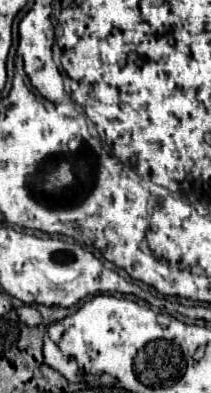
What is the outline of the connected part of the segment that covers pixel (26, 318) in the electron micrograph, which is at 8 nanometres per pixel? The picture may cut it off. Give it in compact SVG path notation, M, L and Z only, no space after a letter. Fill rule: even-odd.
M21 306L21 308L17 308L17 316L19 316L19 320L21 320L23 324L27 324L29 328L35 328L35 326L41 324L41 314L39 314L37 308L33 308L33 306Z

